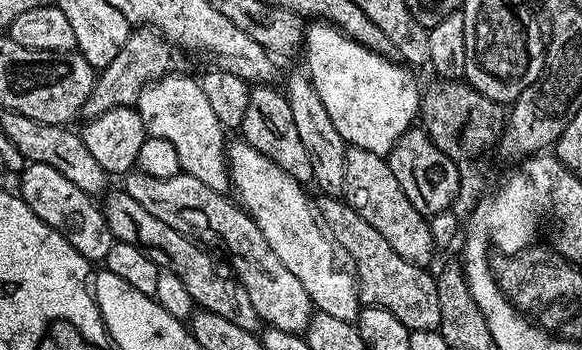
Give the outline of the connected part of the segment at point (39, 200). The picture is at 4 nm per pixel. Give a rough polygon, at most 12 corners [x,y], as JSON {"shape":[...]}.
{"shape":[[29,162],[22,201],[84,259],[115,239],[99,202],[48,163]]}

